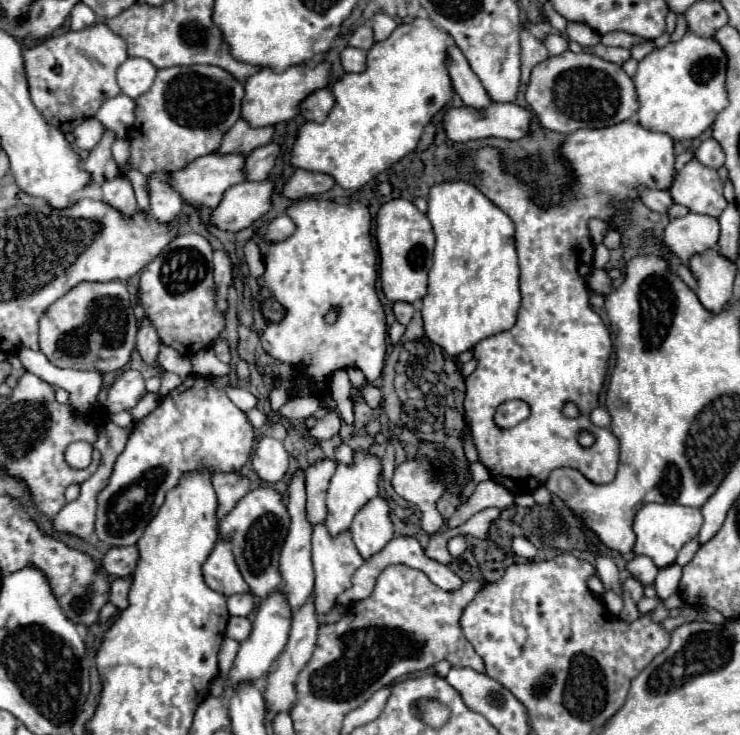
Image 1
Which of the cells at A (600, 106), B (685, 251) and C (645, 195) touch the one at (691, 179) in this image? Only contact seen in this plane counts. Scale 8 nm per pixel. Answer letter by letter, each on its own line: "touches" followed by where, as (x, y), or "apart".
A: apart
B: touches (704, 214)
C: touches (670, 196)

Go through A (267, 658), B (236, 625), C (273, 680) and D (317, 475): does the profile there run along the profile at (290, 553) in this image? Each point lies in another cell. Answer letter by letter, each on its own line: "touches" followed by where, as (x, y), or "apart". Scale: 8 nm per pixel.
A: touches (287, 599)
B: apart
C: touches (304, 602)
D: touches (306, 499)

